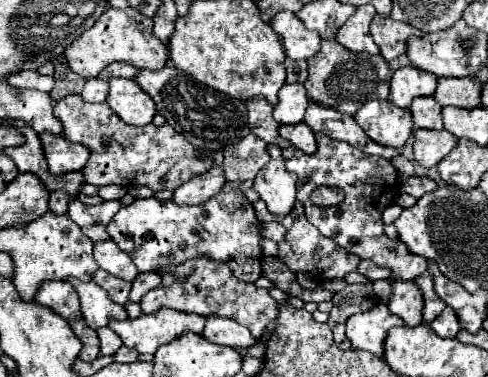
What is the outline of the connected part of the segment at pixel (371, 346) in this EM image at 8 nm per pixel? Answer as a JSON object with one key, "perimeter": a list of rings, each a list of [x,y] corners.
{"perimeter":[[[376,304],[368,312],[350,316],[350,320],[346,322],[346,336],[352,342],[352,348],[360,348],[382,358],[386,332],[392,326],[402,326],[402,324],[404,324],[402,318],[390,314],[386,304]]]}

